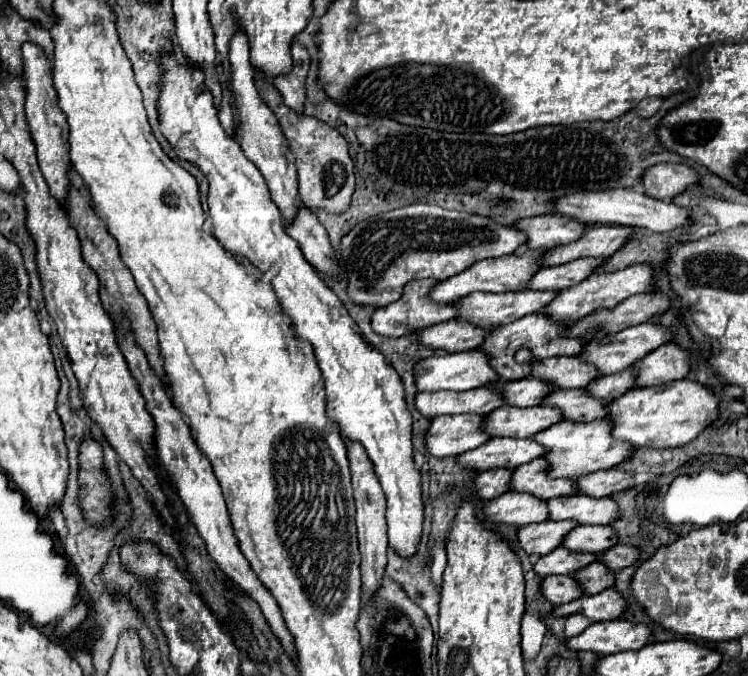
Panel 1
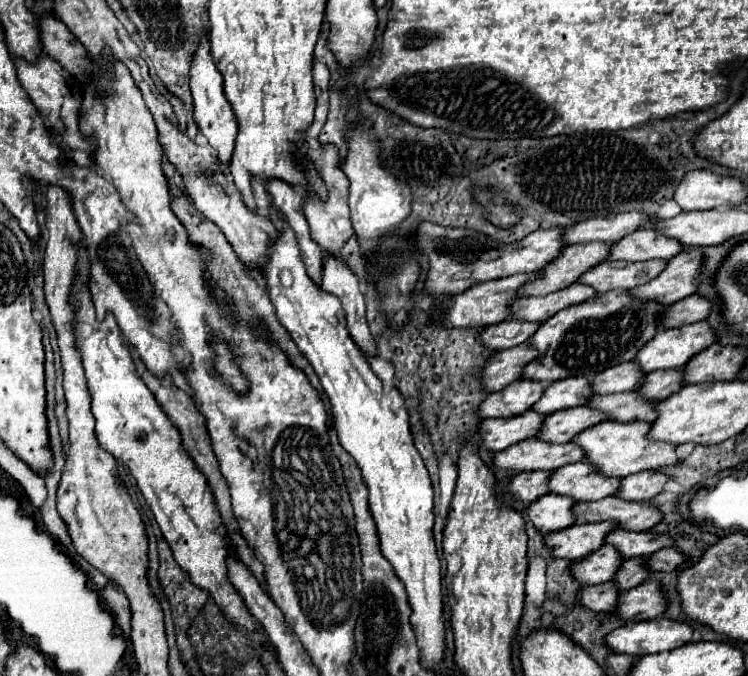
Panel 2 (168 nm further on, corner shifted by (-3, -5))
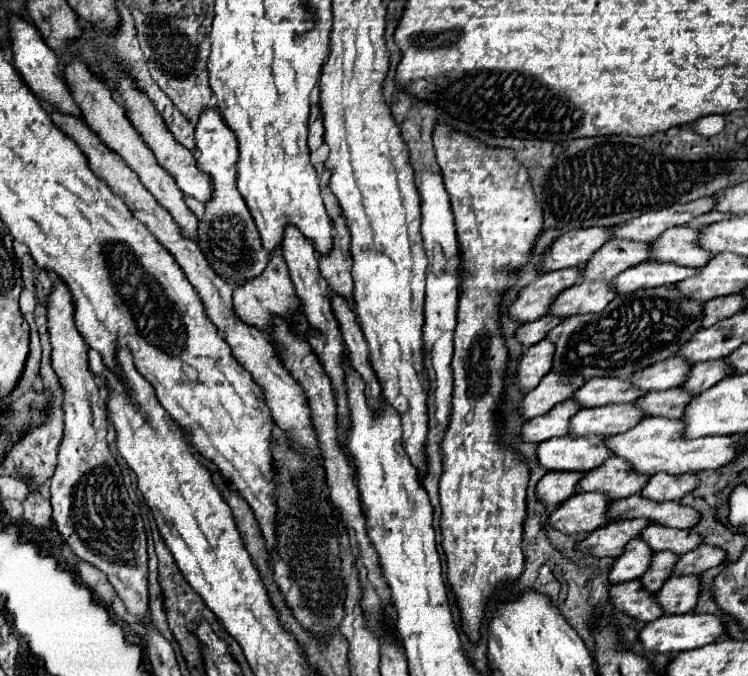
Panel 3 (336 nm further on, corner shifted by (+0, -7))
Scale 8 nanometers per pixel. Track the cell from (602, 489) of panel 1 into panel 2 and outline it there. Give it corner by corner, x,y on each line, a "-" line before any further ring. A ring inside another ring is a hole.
638,472
628,478
622,478
622,488
618,492
624,500
652,500
664,490
664,484
670,480
664,472

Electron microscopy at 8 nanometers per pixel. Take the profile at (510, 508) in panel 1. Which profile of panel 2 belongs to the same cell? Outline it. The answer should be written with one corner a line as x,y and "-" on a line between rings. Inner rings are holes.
546,494
544,498
538,498
530,504
528,516
534,522
534,526
548,534
558,532
564,528
570,528
574,524
574,498
566,498
560,494

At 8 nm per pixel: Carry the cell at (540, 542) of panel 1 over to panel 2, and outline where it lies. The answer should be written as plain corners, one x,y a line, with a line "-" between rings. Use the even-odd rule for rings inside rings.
618,522
574,524
566,530
548,534
546,544
550,546
554,556
578,562
578,560
584,560
594,550
598,550
604,544
606,534
610,534
616,528
618,528

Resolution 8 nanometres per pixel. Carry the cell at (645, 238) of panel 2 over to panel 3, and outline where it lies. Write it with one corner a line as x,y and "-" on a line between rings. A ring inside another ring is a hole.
675,226
663,232
657,240
651,242
651,260
655,262
673,262
681,266
699,268
707,264
711,252
705,252
697,244
697,230

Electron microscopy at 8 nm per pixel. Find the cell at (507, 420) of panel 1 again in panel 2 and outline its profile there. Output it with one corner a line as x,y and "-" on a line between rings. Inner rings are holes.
588,406
560,410
546,418
538,438
550,444
564,444
570,442
574,436
578,436
582,430
596,426
596,422
604,420
608,420
606,414
598,414
598,410
590,410

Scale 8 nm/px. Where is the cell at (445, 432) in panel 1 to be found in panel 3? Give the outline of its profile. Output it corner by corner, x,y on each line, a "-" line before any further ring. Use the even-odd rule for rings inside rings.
565,400
557,406
553,406
547,414
535,416
521,424
521,438
527,442
543,442
553,436
563,436
569,430
569,416
579,410
579,404

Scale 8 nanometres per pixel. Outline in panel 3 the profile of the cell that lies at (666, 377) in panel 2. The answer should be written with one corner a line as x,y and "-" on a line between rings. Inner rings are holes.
723,360
697,362
697,364
691,366
681,388
689,394
699,394
699,392
711,388
713,384
717,384
719,380
723,380
729,374
731,374
731,368

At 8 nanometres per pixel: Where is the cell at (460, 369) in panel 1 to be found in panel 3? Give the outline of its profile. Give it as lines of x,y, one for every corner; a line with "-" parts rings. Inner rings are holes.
541,340
539,344
527,348
517,362
515,384
527,390
535,388
541,376
545,376
551,370
551,356
553,356
553,344
549,340

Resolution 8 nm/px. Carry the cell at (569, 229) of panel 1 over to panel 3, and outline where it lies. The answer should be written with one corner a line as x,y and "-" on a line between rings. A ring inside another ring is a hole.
699,198
687,204
671,204
661,210
651,210
645,212
643,216
631,218
627,222
611,226
613,238
619,240
639,240
639,242
651,242
659,234
663,234
671,226
687,224
693,216
699,216
703,212
709,212
711,208
711,198

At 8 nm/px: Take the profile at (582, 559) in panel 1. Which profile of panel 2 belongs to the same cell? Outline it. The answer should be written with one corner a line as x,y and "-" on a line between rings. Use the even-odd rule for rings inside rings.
604,544
582,562
572,564
572,576
584,584
604,584
614,578
614,570
618,570
622,562
622,554
614,546

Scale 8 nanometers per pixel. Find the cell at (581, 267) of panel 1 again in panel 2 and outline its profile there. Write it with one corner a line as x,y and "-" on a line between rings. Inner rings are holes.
664,260
646,262
604,262
586,272
578,282
596,288
596,292
608,290
632,290
634,286
654,280
666,268

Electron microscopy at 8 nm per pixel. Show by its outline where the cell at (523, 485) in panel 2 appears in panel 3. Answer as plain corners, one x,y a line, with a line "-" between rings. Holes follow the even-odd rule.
547,472
535,486
537,500
547,506
557,506
575,494
575,480
579,480
581,472

